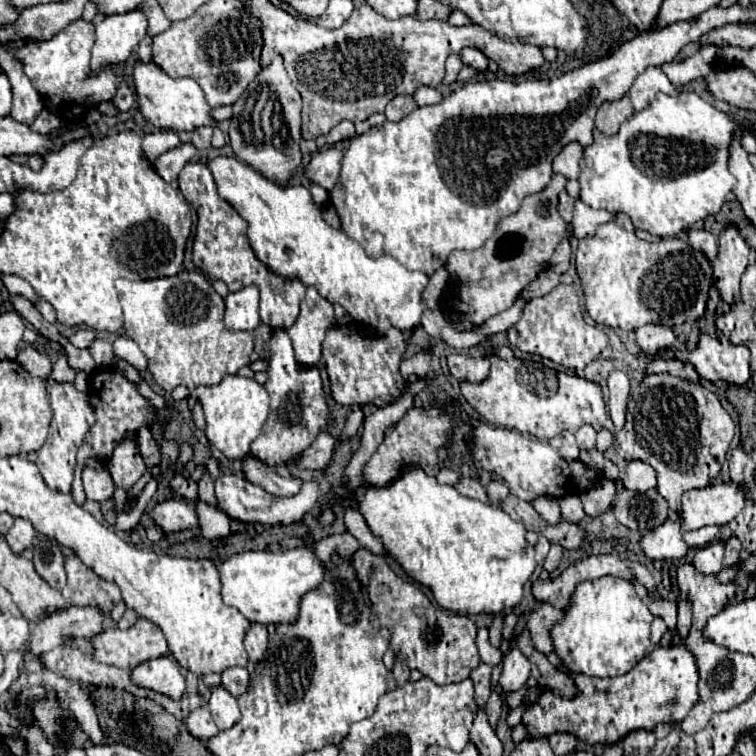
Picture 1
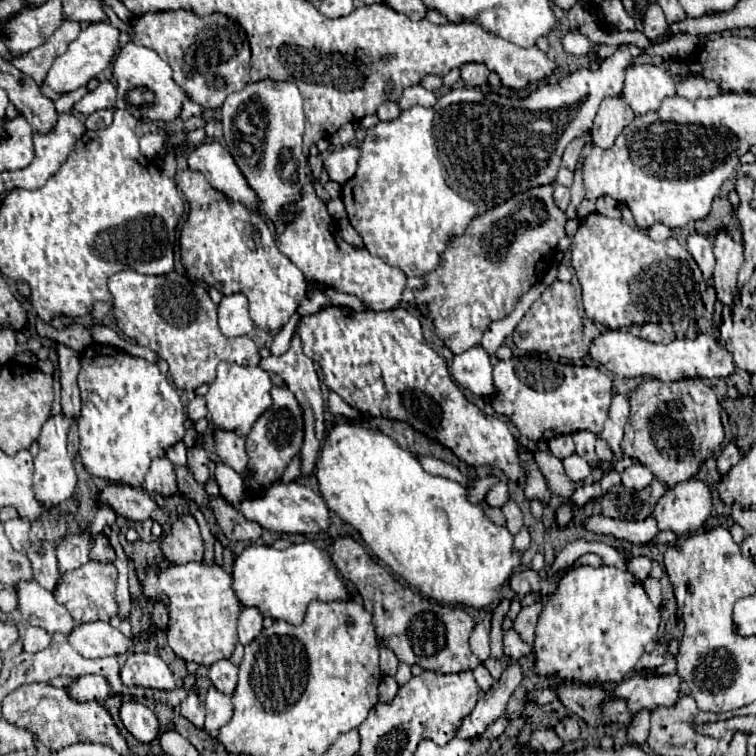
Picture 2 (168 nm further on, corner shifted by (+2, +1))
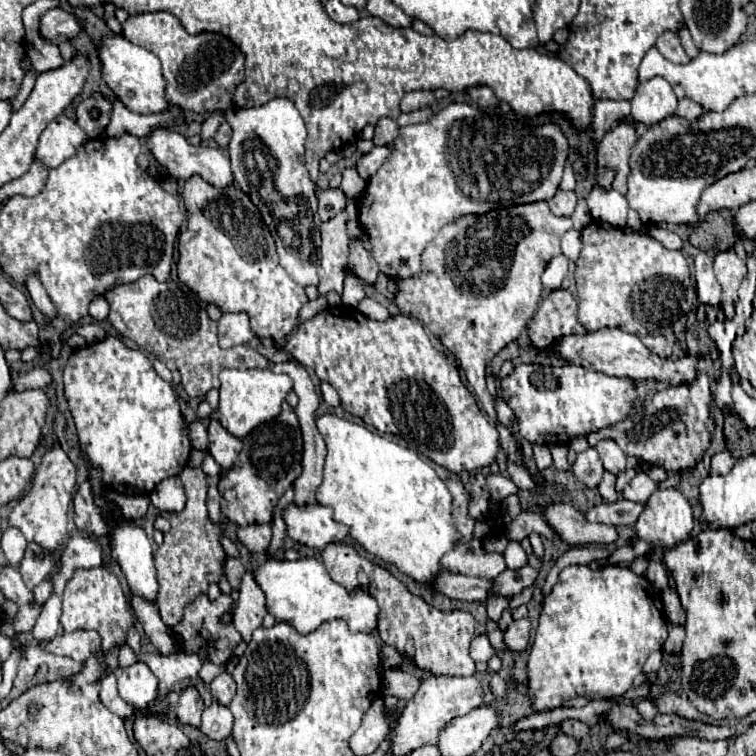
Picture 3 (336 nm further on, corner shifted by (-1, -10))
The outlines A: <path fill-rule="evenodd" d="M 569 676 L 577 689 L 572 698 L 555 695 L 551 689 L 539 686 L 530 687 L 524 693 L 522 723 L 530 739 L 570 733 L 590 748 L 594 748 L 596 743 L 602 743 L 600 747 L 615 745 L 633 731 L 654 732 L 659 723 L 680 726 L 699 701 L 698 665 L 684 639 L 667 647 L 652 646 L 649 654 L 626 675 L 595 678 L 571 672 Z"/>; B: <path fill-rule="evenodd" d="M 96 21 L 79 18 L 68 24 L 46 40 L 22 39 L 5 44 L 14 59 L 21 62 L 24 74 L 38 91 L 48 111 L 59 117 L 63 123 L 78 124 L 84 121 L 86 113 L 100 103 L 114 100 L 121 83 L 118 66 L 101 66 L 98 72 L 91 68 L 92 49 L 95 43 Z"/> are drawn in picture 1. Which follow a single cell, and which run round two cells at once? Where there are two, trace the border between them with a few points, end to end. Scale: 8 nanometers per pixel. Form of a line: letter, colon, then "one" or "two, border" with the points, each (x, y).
A: one
B: one

